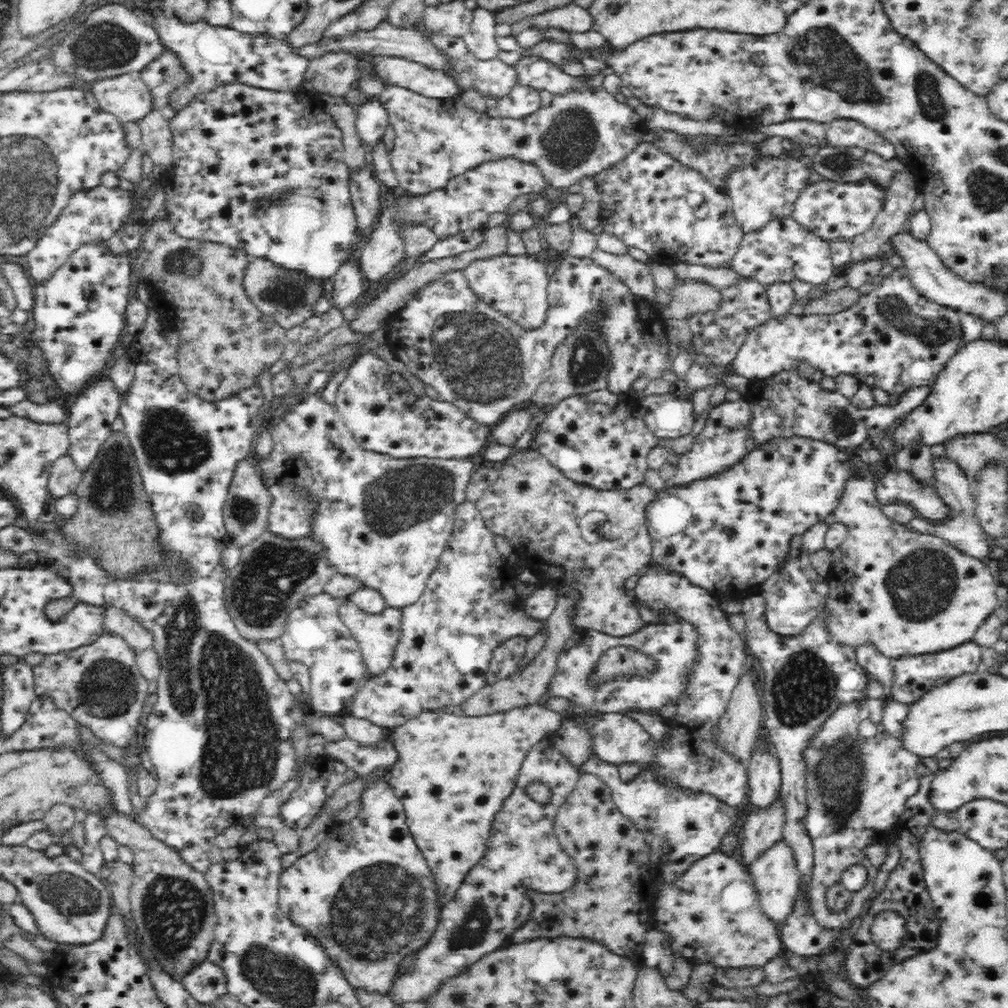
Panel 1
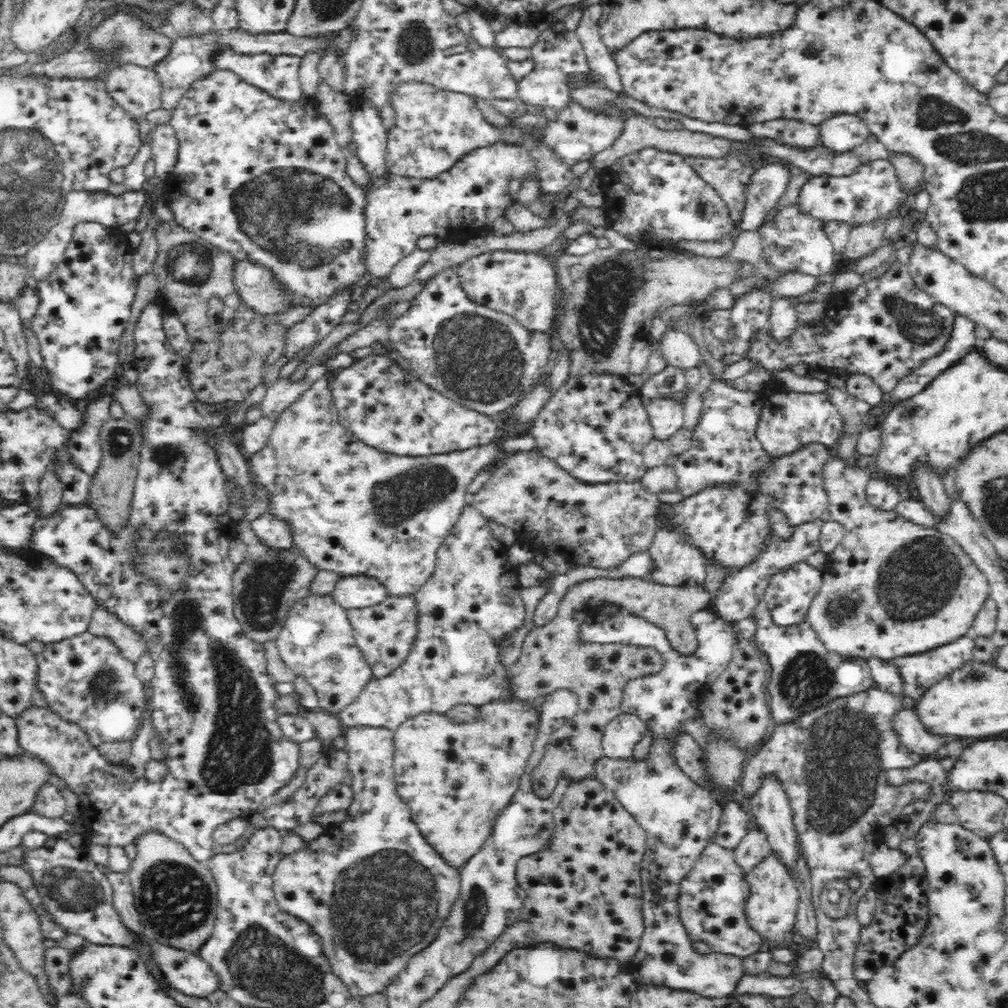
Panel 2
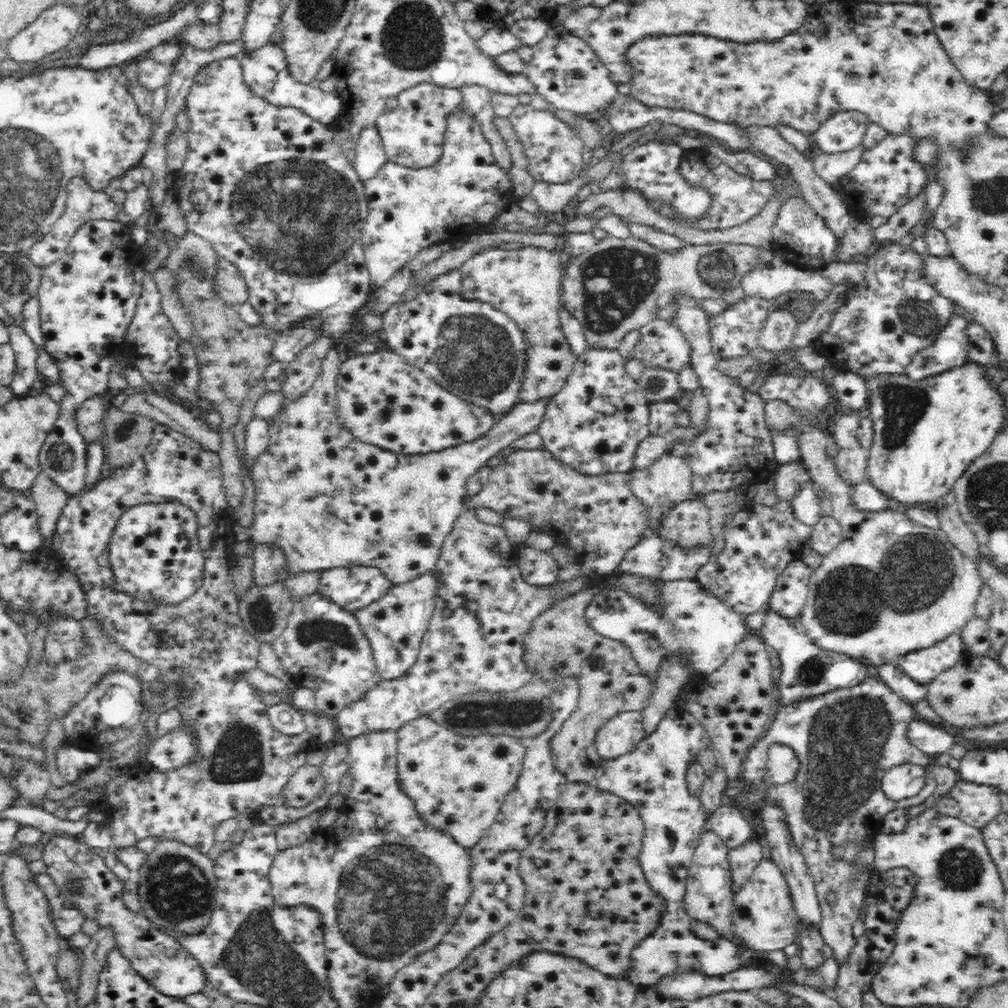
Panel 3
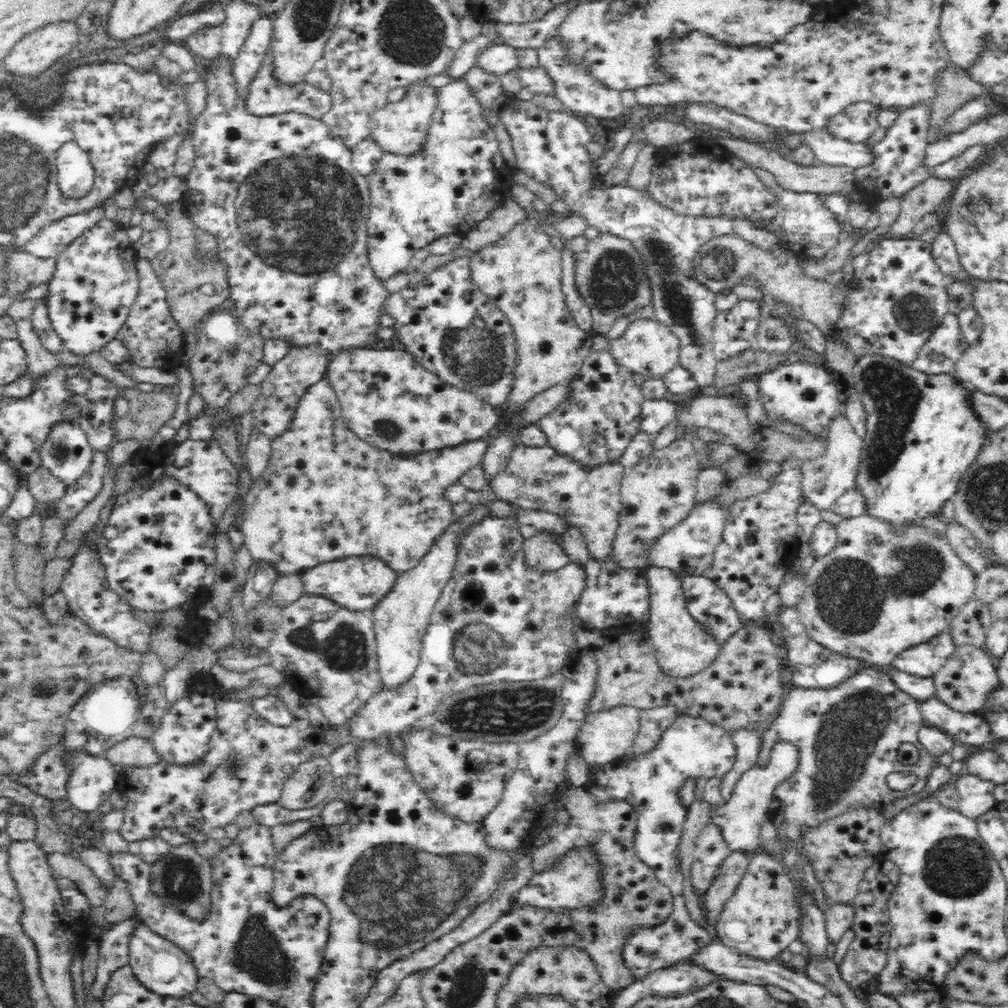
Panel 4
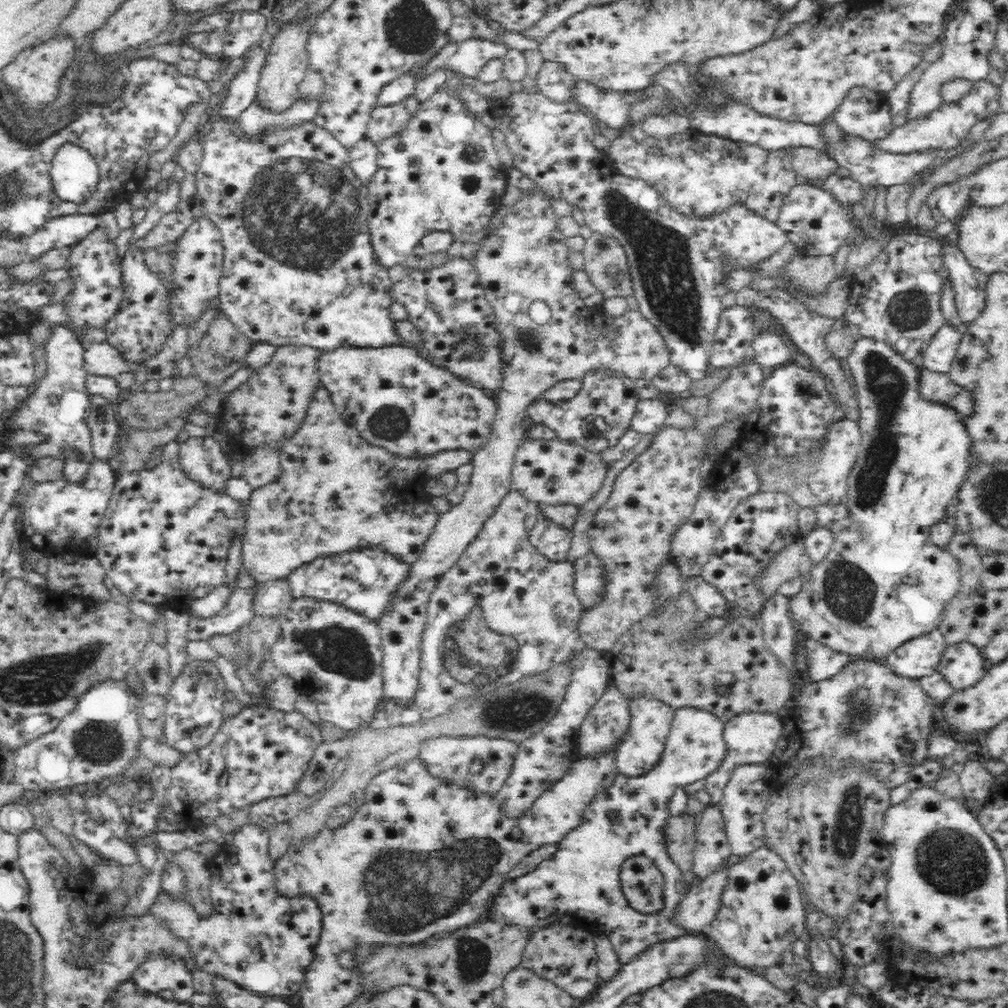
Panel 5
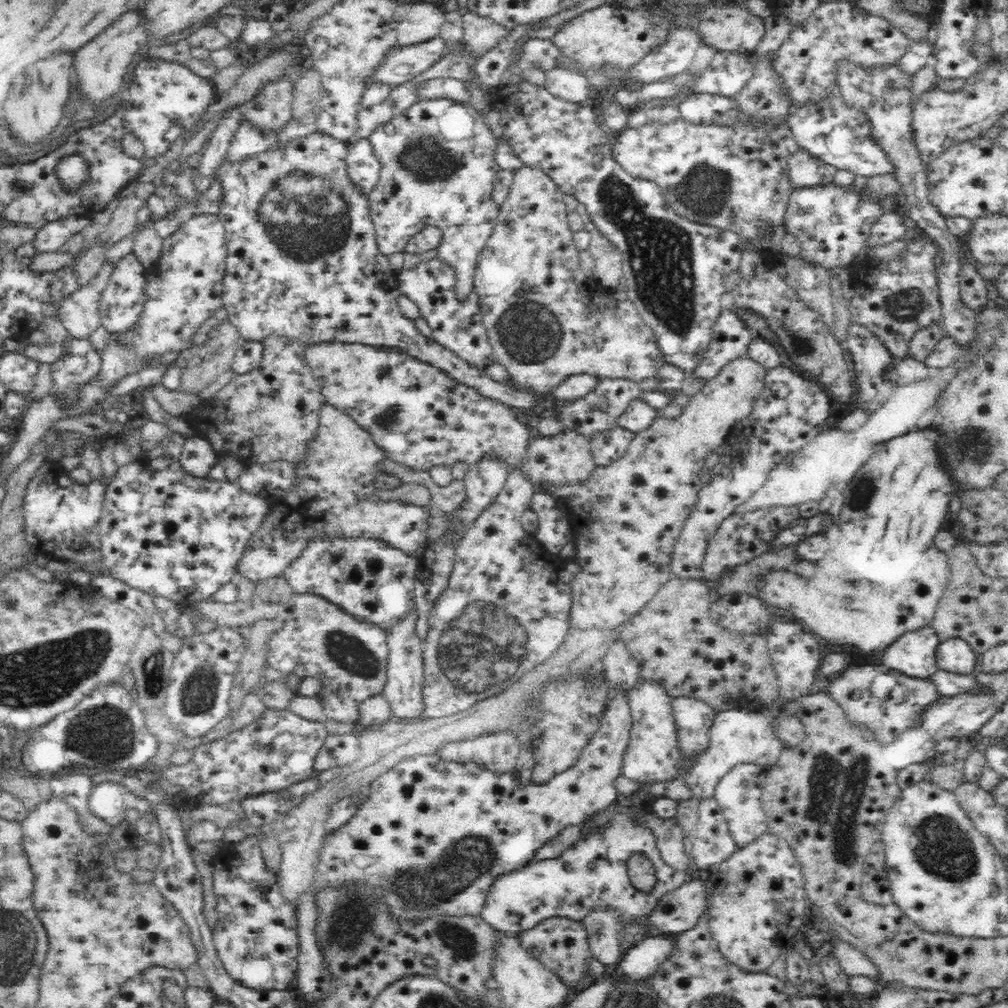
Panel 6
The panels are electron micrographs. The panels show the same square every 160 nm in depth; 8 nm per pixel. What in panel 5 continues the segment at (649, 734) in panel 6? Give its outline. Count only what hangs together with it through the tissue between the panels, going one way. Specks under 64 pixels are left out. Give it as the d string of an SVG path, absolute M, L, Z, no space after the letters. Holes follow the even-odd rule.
M638 693L629 699L629 725L624 740L617 748L617 765L621 774L628 777L644 776L658 766L675 718L675 709L676 705L666 704L648 693ZM743 712L723 723L722 738L725 742L725 755L714 771L705 776L704 795L711 803L718 803L733 774L733 770L743 764L763 764L776 752L778 742L784 732L783 712Z

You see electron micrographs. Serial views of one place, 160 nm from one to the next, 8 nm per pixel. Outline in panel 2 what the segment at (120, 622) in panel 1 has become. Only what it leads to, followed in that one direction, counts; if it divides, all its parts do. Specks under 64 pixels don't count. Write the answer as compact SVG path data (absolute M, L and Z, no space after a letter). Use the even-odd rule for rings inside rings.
M97 606L92 613L87 631L94 636L108 639L122 657L134 665L145 654L144 641L129 626L122 624L104 606Z

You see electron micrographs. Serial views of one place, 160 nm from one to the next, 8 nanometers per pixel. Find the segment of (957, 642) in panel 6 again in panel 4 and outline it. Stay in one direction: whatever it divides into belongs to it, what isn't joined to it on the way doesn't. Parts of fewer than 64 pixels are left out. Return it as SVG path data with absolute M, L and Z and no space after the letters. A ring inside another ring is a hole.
M970 644L957 646L933 676L936 685L936 697L946 702L955 711L974 713L984 708L987 694L997 685L995 659L983 648Z

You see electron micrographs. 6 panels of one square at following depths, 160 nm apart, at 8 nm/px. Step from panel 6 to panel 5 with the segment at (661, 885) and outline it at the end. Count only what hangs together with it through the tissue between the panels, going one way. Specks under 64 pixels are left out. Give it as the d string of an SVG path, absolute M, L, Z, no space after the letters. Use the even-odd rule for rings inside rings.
M676 705L675 718L658 766L652 768L650 772L646 772L644 776L628 777L619 773L616 776L614 787L600 793L600 796L596 796L595 800L592 800L592 804L584 810L582 824L578 828L574 828L572 832L568 832L568 836L560 842L562 848L554 856L554 860L542 862L538 866L538 872L530 870L522 876L508 878L501 884L487 910L488 920L502 925L510 924L527 928L528 930L545 927L550 923L568 925L568 922L576 927L592 929L597 934L608 937L608 940L613 944L614 954L619 958L620 964L626 964L655 942L691 934L669 922L669 916L673 913L681 896L688 889L688 885L684 883L682 872L677 864L672 862L665 849L663 824L670 817L667 811L668 798L679 787L682 788L696 780L704 779L721 763L725 755L725 742L722 738L723 723L720 717L706 709ZM637 854L650 858L664 876L664 906L660 910L654 911L653 914L634 912L633 908L628 905L628 899L619 893L622 889L619 875L624 860Z

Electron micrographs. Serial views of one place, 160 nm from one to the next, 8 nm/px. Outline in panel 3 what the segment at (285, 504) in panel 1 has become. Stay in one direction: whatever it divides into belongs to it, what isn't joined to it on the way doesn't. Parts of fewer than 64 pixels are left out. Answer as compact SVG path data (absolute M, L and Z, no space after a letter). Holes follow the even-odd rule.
M270 545L256 546L252 560L254 560L253 586L270 587L280 579L283 573L287 572L287 563L283 552L270 547Z

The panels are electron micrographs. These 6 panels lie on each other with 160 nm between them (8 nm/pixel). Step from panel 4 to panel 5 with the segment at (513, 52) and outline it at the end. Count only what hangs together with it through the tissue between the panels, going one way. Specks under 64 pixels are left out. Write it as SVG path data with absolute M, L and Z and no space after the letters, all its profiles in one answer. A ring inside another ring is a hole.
M486 39L450 41L434 54L432 60L426 60L424 64L414 66L407 75L423 78L432 76L435 71L446 69L448 72L476 77L488 60L504 58L507 50L505 44L497 44Z

